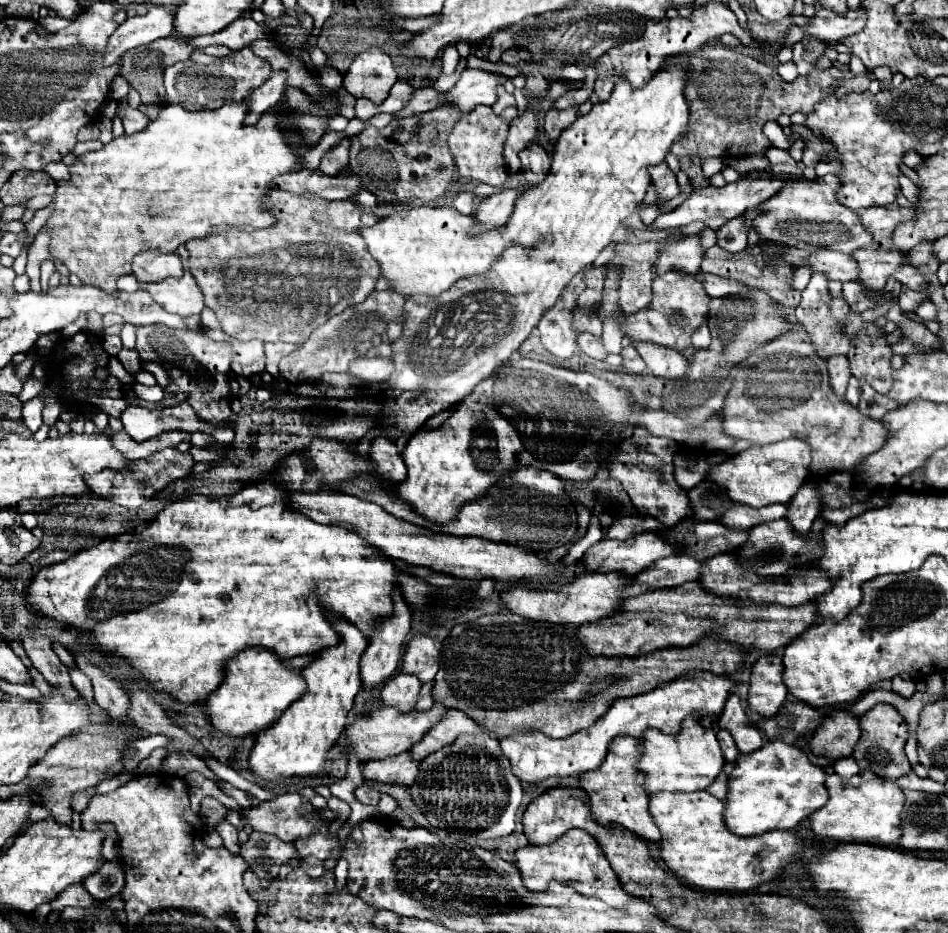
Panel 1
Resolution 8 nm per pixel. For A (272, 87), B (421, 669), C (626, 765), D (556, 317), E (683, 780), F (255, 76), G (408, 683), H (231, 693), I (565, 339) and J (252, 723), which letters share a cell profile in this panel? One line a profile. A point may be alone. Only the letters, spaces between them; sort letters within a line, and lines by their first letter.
A
B
C
D I
E
F
G
H J

